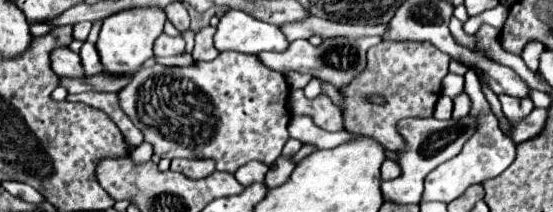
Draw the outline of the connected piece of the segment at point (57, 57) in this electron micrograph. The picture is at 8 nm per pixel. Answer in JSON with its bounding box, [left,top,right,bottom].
[52,47,84,77]

